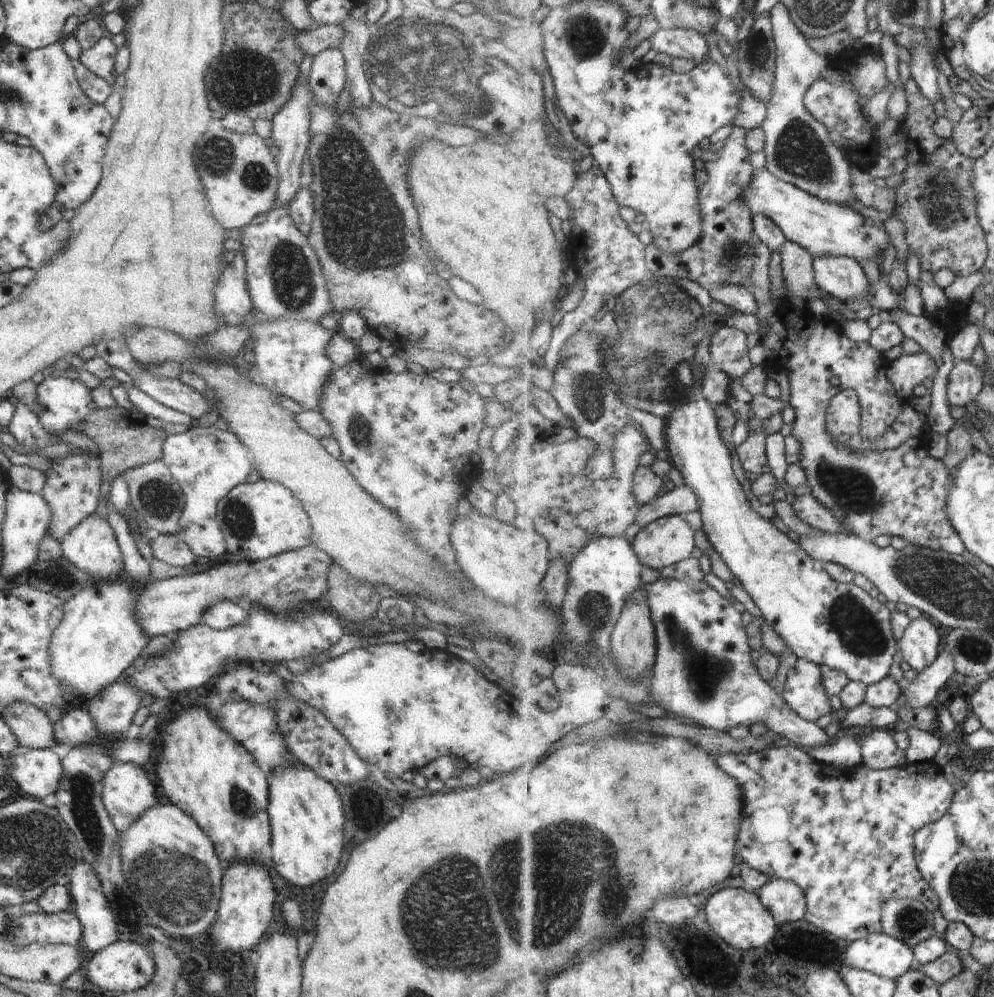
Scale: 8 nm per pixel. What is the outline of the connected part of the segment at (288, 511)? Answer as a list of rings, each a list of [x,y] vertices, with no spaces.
[[[260,479],[232,488],[218,501],[216,522],[230,554],[245,562],[258,562],[311,544],[312,526],[302,504],[278,482]]]

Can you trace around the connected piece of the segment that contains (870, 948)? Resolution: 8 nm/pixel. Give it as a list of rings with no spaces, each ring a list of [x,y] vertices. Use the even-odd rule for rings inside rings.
[[[875,933],[856,940],[843,958],[851,969],[869,970],[872,974],[897,981],[919,965],[915,948],[886,933]]]

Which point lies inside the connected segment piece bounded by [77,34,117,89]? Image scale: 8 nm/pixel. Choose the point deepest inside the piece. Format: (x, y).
(100, 59)

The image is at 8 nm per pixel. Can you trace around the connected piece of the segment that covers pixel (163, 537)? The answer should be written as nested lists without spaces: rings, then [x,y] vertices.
[[[159,534],[150,541],[149,547],[154,558],[164,564],[187,568],[197,561],[190,547],[174,534]]]

